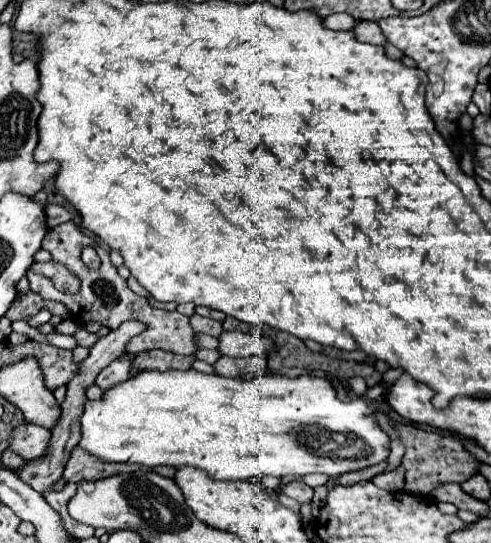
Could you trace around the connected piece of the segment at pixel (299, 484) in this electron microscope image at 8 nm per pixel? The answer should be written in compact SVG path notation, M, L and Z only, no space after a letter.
M293 481L293 483L285 485L283 493L299 503L309 503L313 499L313 489L309 485L305 485L303 481Z

